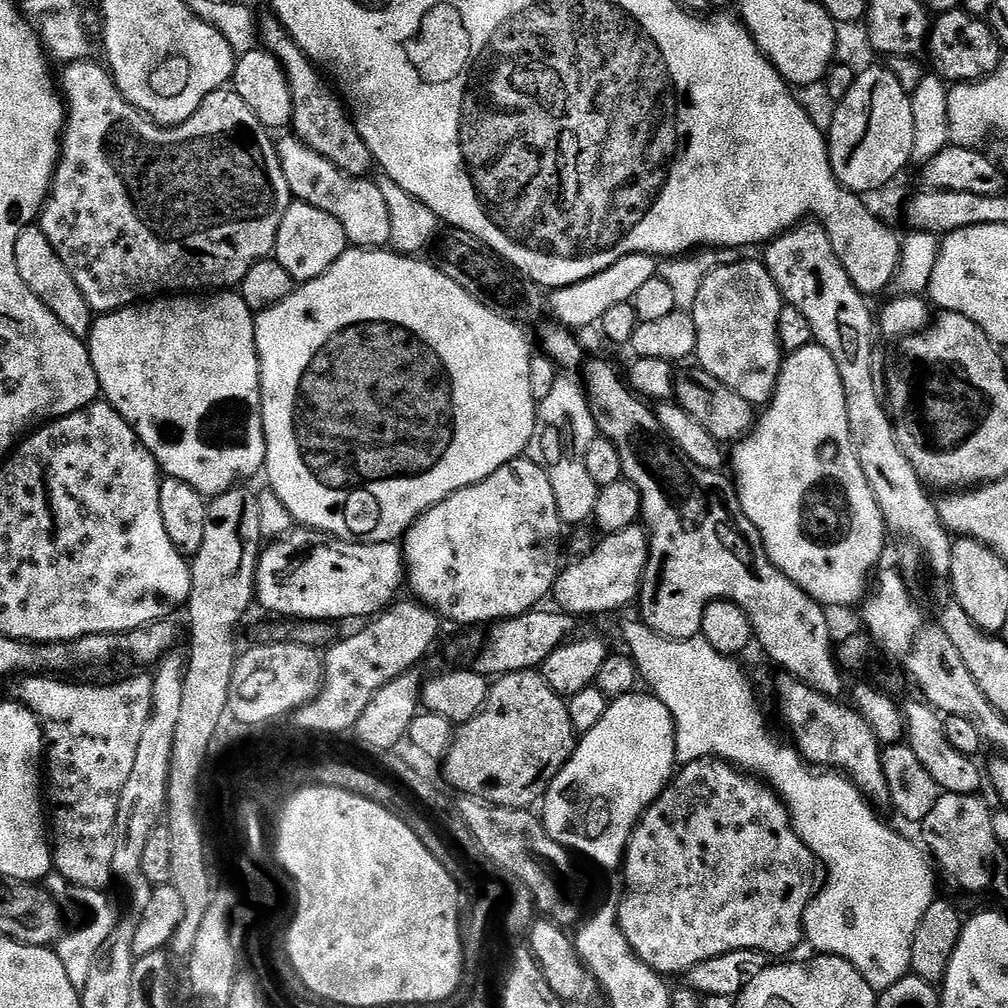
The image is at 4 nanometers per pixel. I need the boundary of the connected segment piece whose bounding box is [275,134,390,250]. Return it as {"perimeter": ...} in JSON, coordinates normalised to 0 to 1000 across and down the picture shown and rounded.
{"perimeter":[[[293,133],[273,140],[276,161],[280,161],[280,173],[284,173],[284,185],[288,185],[291,199],[307,202],[319,212],[327,212],[343,228],[346,243],[366,248],[377,248],[387,239],[387,212],[379,188],[375,188],[373,179],[359,175],[349,175],[340,171],[327,157],[319,157],[308,149]]]}

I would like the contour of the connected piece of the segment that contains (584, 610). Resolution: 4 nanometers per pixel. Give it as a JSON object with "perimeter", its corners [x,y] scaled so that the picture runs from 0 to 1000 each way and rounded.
{"perimeter":[[[634,519],[627,520],[621,526],[613,526],[613,530],[602,530],[592,535],[587,548],[568,555],[568,560],[559,564],[552,575],[550,592],[559,606],[572,612],[599,611],[602,607],[611,607],[623,598],[630,596],[635,590],[635,579],[639,576],[639,566],[643,561],[644,527]]]}

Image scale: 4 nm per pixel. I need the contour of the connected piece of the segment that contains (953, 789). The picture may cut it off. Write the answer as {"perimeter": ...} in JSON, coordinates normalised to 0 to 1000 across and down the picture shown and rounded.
{"perimeter":[[[909,694],[903,695],[901,699],[898,697],[895,702],[899,715],[901,741],[907,744],[907,748],[911,748],[911,756],[915,756],[915,760],[922,766],[923,772],[927,772],[934,787],[969,789],[973,785],[971,782],[978,778],[978,770],[973,759],[971,762],[965,751],[946,744],[946,740],[942,740],[942,732],[938,732],[937,727],[938,711],[930,706],[924,698]]]}

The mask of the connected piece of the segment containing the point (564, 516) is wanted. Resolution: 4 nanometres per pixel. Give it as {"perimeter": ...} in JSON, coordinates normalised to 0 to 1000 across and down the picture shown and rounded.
{"perimeter":[[[566,372],[553,375],[550,387],[535,398],[530,431],[522,452],[542,466],[542,474],[546,474],[546,482],[550,482],[556,515],[563,522],[579,522],[587,516],[589,498],[595,489],[589,474],[581,467],[581,446],[585,446],[585,438],[591,437],[593,430],[576,378],[563,373]]]}

